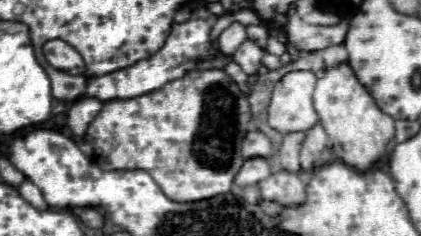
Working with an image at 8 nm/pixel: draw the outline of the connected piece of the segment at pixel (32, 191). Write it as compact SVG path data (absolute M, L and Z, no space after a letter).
M24 180L22 184L20 184L20 194L22 194L22 198L26 200L26 202L30 202L34 208L38 208L38 210L44 210L44 208L48 208L48 204L44 202L44 198L42 198L42 192L30 182L30 180Z

